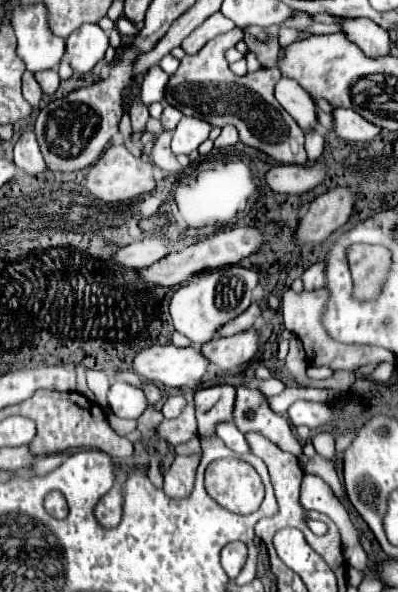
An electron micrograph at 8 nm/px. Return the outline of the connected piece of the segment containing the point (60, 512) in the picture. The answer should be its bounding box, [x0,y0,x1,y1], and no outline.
[44,491,67,518]

